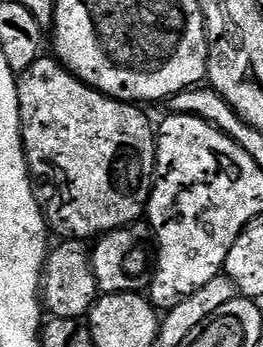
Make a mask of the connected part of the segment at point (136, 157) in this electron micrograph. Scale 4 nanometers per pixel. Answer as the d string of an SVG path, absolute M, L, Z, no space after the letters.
M38 58L26 72L17 76L17 97L21 140L25 143L29 171L38 181L46 180L61 195L51 197L49 204L47 200L50 229L56 235L58 232L58 237L89 242L116 228L138 223L146 215L157 170L155 124L137 109L140 107L136 103L112 100L78 80L60 60L45 59Z

